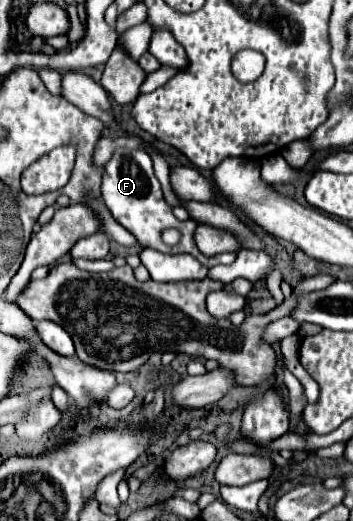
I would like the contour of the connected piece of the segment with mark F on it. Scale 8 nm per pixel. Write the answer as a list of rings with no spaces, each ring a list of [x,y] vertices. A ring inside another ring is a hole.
[[[117,148],[111,156],[111,160],[103,166],[103,176],[101,176],[101,198],[105,202],[105,206],[109,208],[109,212],[113,214],[113,218],[127,228],[137,242],[143,248],[153,248],[165,254],[181,254],[187,252],[191,256],[195,256],[201,264],[205,264],[207,268],[213,268],[217,264],[231,264],[237,256],[235,252],[223,252],[223,254],[215,254],[215,256],[203,256],[199,252],[199,248],[195,246],[193,240],[193,230],[195,230],[195,220],[187,220],[187,222],[179,222],[173,212],[171,206],[165,202],[163,198],[163,190],[159,180],[153,174],[153,162],[149,158],[147,152],[143,150],[129,150],[129,148]],[[167,228],[177,228],[181,232],[181,240],[175,246],[167,246],[161,238],[163,230]]]

